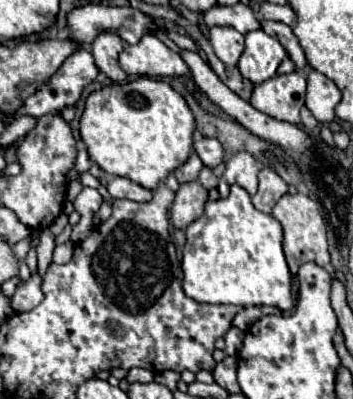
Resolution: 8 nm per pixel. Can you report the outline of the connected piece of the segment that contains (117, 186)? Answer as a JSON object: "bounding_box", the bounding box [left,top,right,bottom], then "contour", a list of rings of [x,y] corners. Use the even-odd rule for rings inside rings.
{"bounding_box":[108,176,152,202],"contour":[[[108,176],[108,192],[112,194],[112,198],[126,198],[126,200],[134,200],[134,202],[152,200],[150,190],[134,184],[128,178],[120,178],[120,176]]]}

